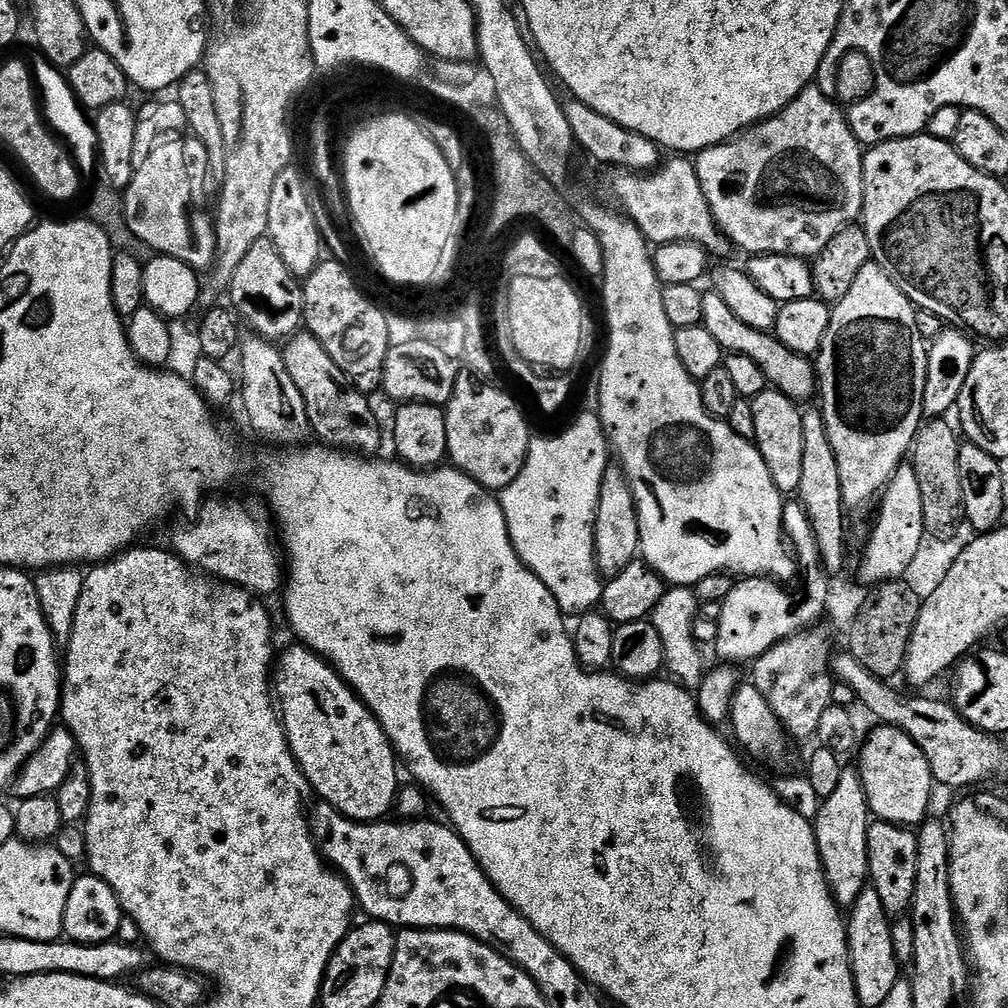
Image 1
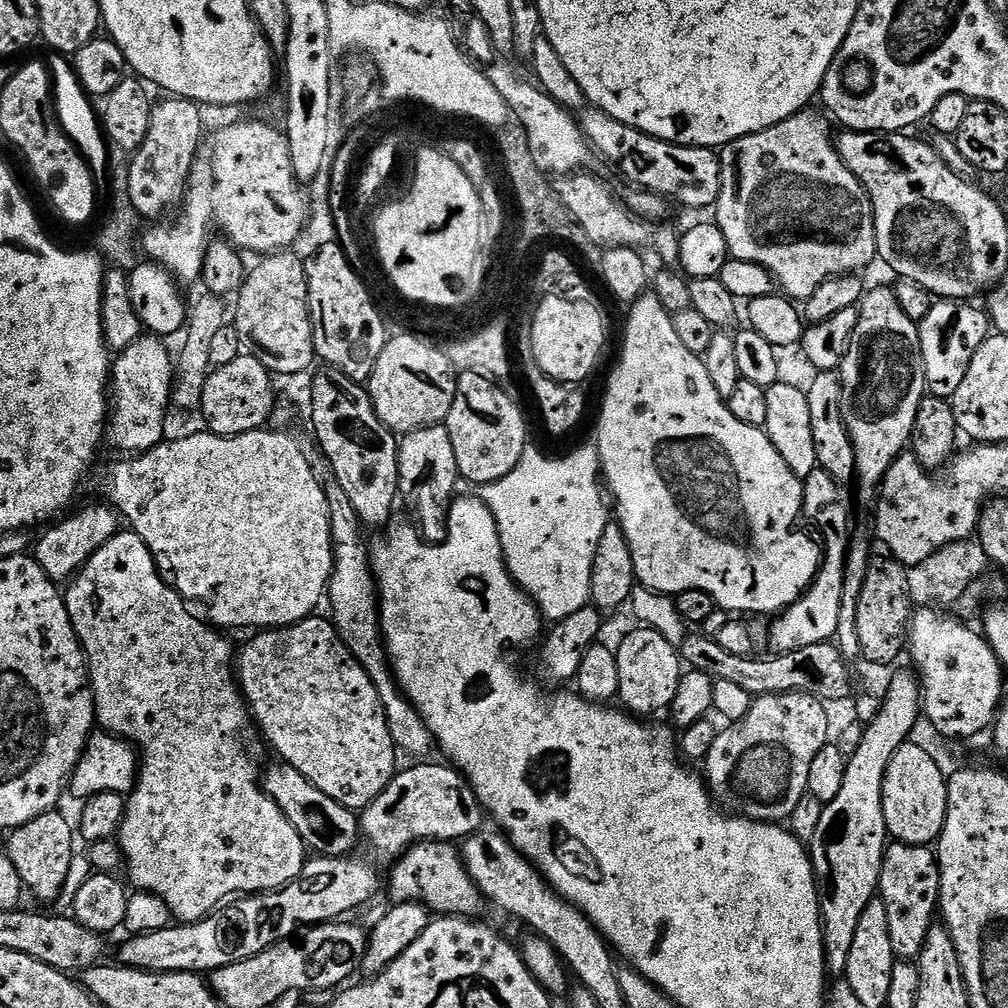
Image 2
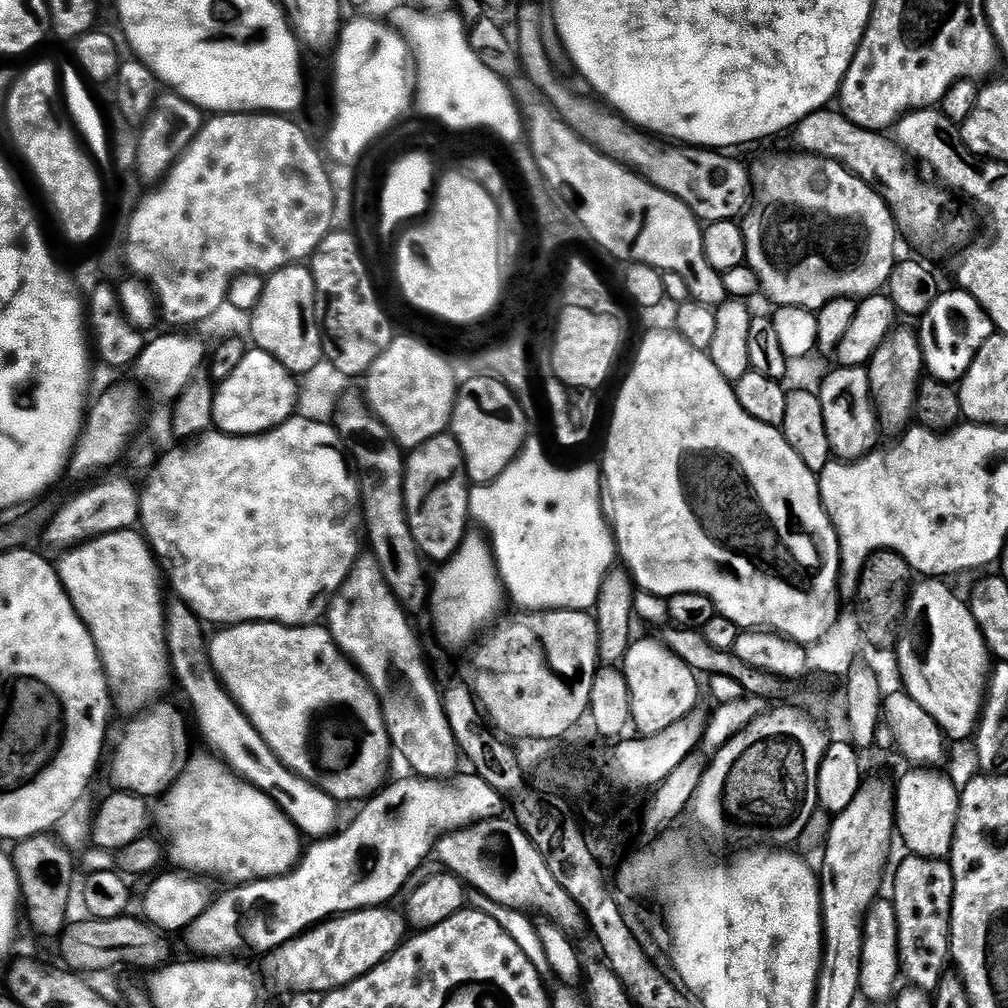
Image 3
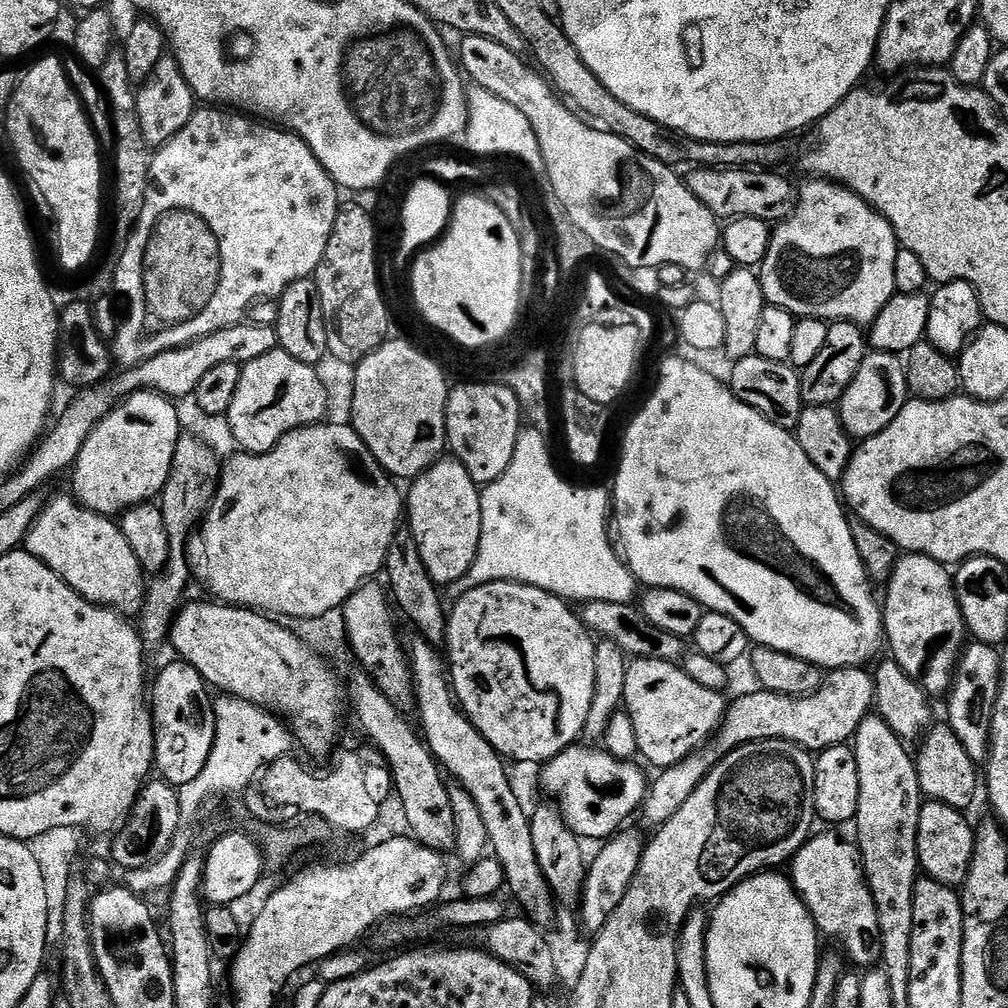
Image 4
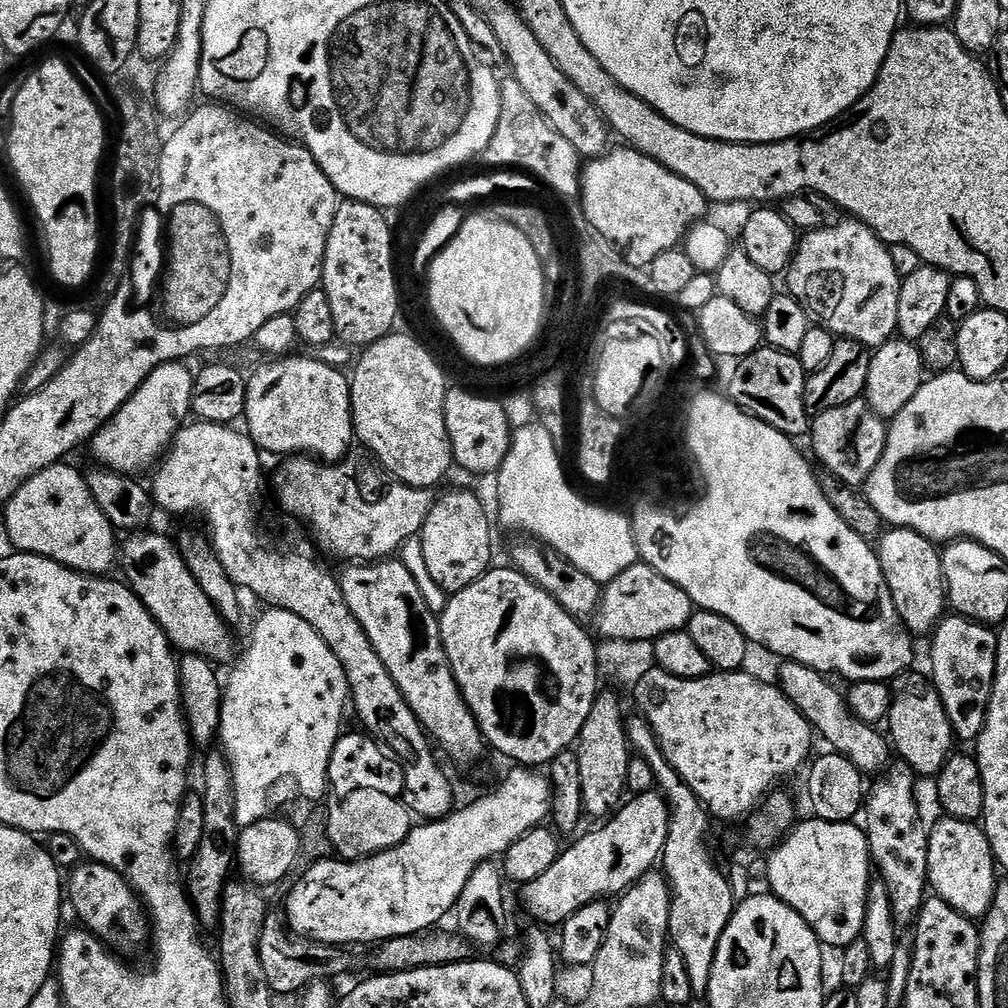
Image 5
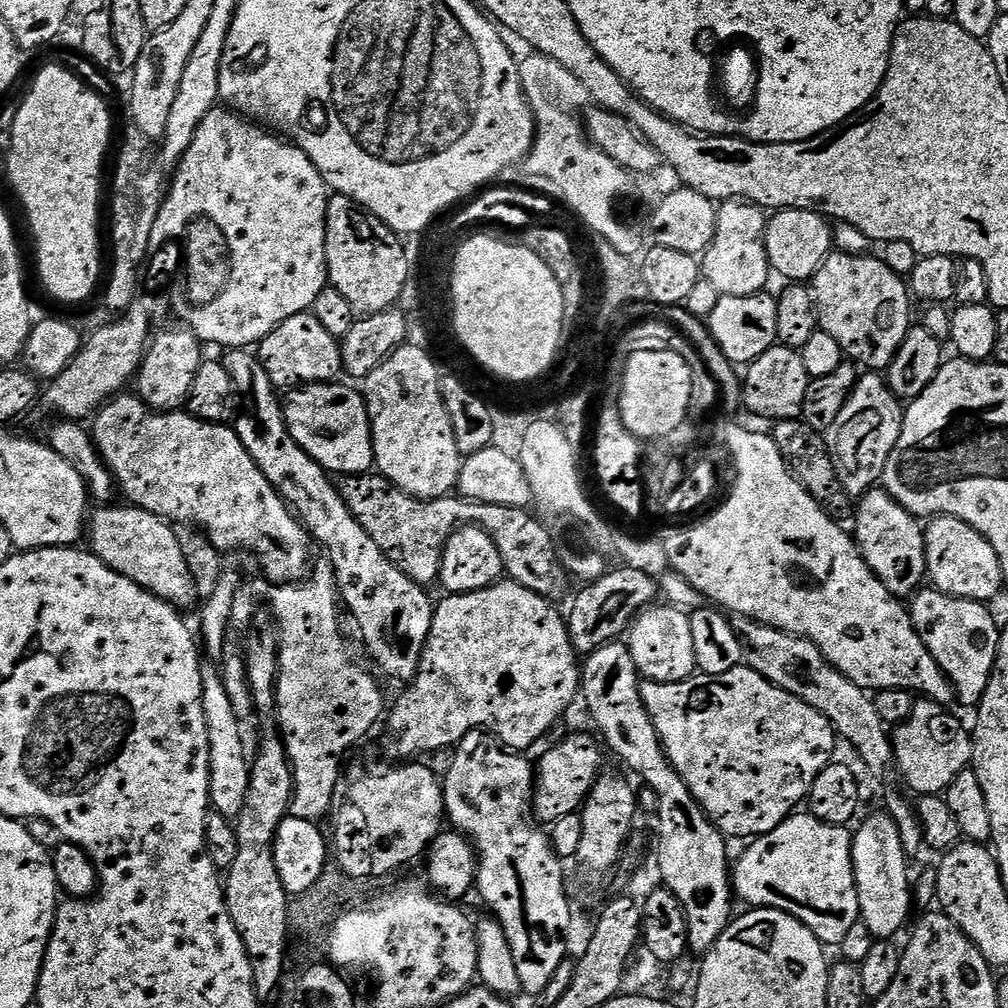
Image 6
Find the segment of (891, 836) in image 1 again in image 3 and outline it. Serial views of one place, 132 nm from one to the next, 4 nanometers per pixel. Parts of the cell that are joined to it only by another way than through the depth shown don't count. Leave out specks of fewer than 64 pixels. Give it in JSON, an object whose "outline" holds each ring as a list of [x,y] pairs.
{"outline":[[[911,854],[905,857],[896,868],[890,893],[898,926],[900,971],[911,987],[932,994],[950,968],[954,874],[947,859],[931,860]]]}

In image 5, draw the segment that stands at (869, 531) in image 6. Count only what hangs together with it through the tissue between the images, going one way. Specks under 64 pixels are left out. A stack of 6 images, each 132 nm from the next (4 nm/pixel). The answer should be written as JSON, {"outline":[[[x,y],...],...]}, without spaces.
{"outline":[[[889,527],[879,537],[878,555],[900,623],[912,634],[931,633],[946,612],[946,585],[937,545],[909,528]]]}

